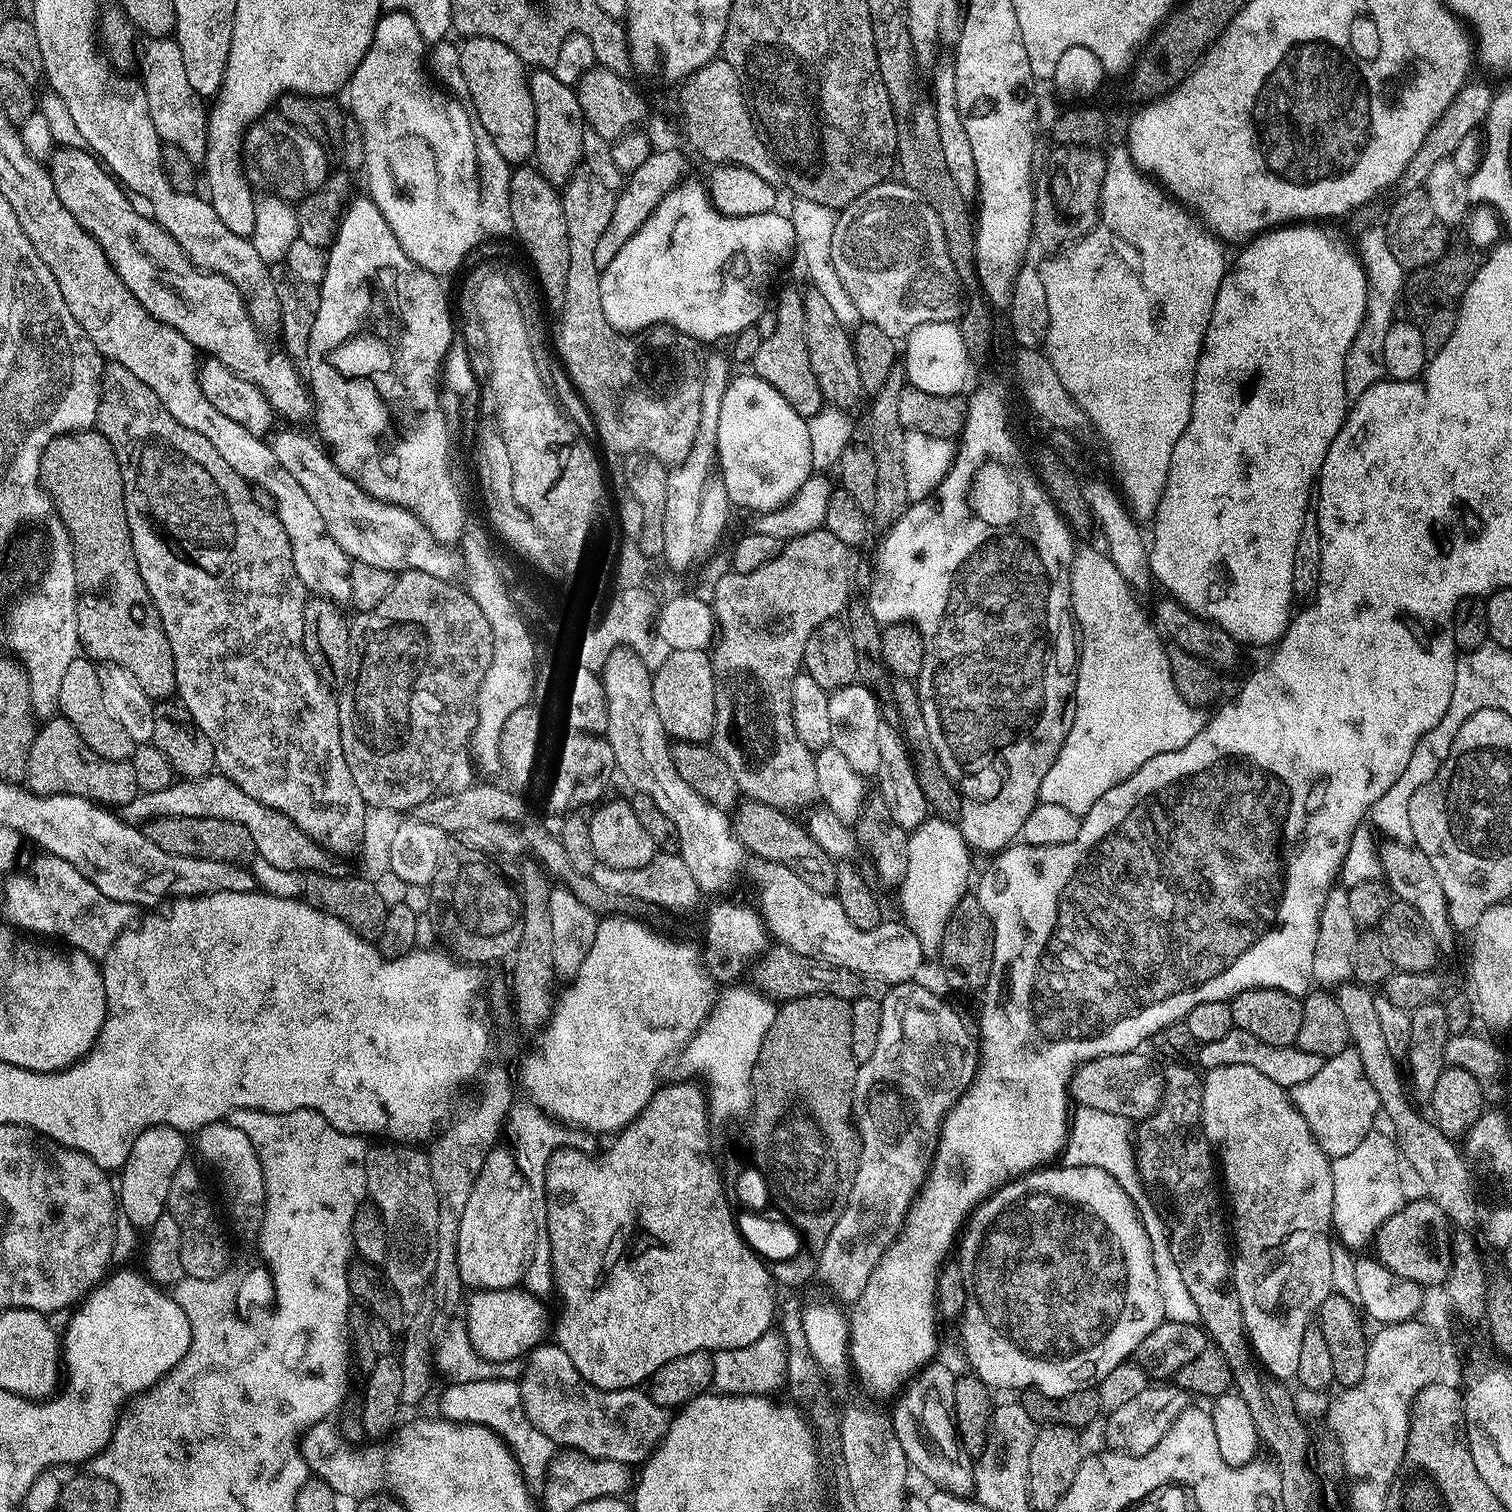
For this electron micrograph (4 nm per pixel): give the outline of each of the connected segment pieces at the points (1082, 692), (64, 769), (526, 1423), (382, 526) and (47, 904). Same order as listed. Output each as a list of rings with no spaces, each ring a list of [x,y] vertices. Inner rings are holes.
[[[1099,547],[1077,551],[1070,570],[1072,614],[1078,629],[1078,663],[1074,707],[1070,712],[1068,733],[1062,750],[1042,778],[1039,803],[1066,806],[1070,814],[1083,818],[1114,786],[1121,784],[1143,764],[1158,754],[1178,750],[1204,728],[1206,716],[1197,705],[1188,704],[1178,694],[1168,661],[1168,649],[1157,625],[1140,609],[1132,597],[1133,585],[1127,584],[1112,559]]]
[[[59,714],[45,719],[37,727],[23,779],[28,791],[37,796],[77,796],[112,810],[123,810],[140,792],[138,778],[134,778],[134,766],[129,761],[94,754],[94,750],[82,742],[78,730]]]
[[[484,1380],[449,1383],[440,1396],[439,1415],[455,1424],[476,1424],[486,1427],[503,1440],[508,1451],[520,1467],[520,1472],[529,1485],[539,1485],[548,1475],[552,1461],[558,1456],[558,1446],[526,1414],[522,1406],[522,1394],[515,1380]]]
[[[300,430],[292,431],[296,432],[271,433],[272,453],[274,458],[278,458],[282,470],[286,470],[290,478],[306,490],[310,502],[318,506],[318,514],[322,514],[322,522],[326,522],[326,530],[334,542],[338,542],[338,546],[342,546],[342,550],[346,550],[346,554],[357,564],[374,566],[393,574],[418,570],[422,554],[430,548],[430,534],[422,530],[421,520],[414,522],[414,518],[410,518],[410,510],[402,506],[392,510],[390,502],[382,502],[366,494],[350,478],[346,478],[342,470],[338,470],[331,455],[315,439],[312,441],[310,437],[303,436]],[[402,524],[406,524],[410,532],[404,532]]]
[[[36,854],[40,856],[36,856],[33,858],[32,861],[28,864],[28,869],[25,872],[16,872],[17,870],[12,870],[7,873],[3,877],[4,880],[4,916],[9,925],[13,929],[21,930],[20,928],[29,928],[32,933],[35,934],[37,937],[40,938],[48,938],[44,936],[57,936],[60,940],[65,940],[67,947],[69,949],[78,951],[78,952],[85,952],[86,955],[92,957],[93,960],[100,962],[108,956],[109,952],[113,947],[115,947],[116,943],[118,942],[121,935],[124,932],[129,931],[137,923],[138,915],[136,916],[136,912],[138,912],[137,905],[135,904],[127,904],[126,902],[118,902],[114,898],[106,898],[106,894],[102,894],[102,890],[98,890],[98,886],[94,886],[94,882],[90,882],[81,874],[79,870],[75,868],[73,864],[70,862],[66,862],[62,858],[58,858],[57,856],[49,856],[47,854]]]

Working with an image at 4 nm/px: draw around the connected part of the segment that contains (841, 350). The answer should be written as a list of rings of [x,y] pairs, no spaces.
[[[815,290],[804,292],[804,309],[806,310],[806,346],[810,354],[810,366],[825,401],[840,410],[852,410],[865,395],[862,378],[858,378],[858,362],[854,362],[854,350],[849,329],[834,314],[830,302],[822,298]]]

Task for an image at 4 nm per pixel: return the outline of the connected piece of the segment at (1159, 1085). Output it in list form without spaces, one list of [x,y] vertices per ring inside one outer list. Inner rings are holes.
[[[1137,1050],[1110,1054],[1079,1064],[1068,1082],[1069,1097],[1079,1106],[1094,1107],[1108,1114],[1120,1115],[1129,1122],[1146,1119],[1160,1105],[1165,1083],[1161,1069],[1152,1065],[1153,1057],[1143,1056],[1142,1053]]]

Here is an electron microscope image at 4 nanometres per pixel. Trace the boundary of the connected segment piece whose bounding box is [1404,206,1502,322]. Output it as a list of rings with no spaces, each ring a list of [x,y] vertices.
[[[1478,206],[1471,209],[1464,219],[1461,227],[1465,242],[1478,249],[1462,248],[1460,241],[1452,240],[1446,247],[1446,251],[1441,259],[1424,269],[1413,271],[1406,280],[1404,291],[1404,304],[1408,306],[1413,321],[1421,321],[1428,313],[1430,307],[1440,305],[1455,305],[1459,303],[1468,289],[1469,282],[1472,281],[1480,263],[1483,261],[1483,251],[1491,249],[1502,236],[1502,225],[1499,216],[1487,206]]]

